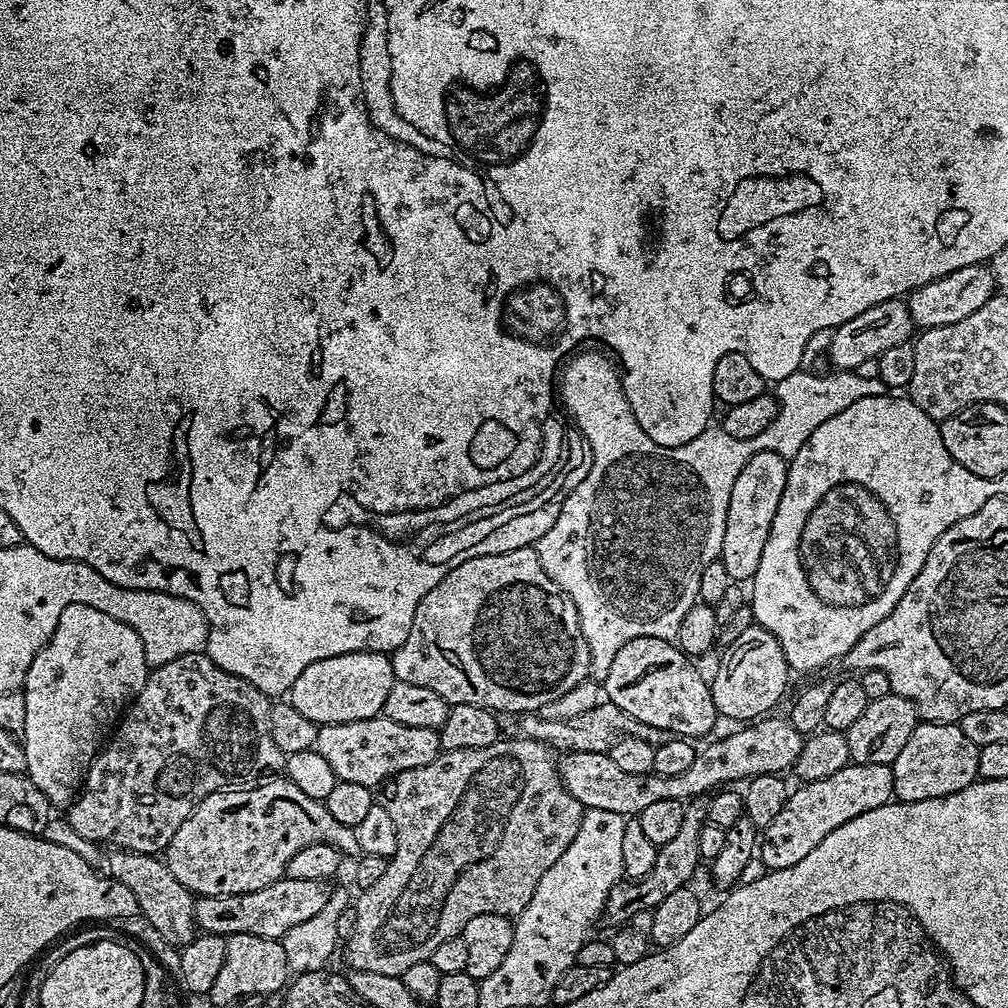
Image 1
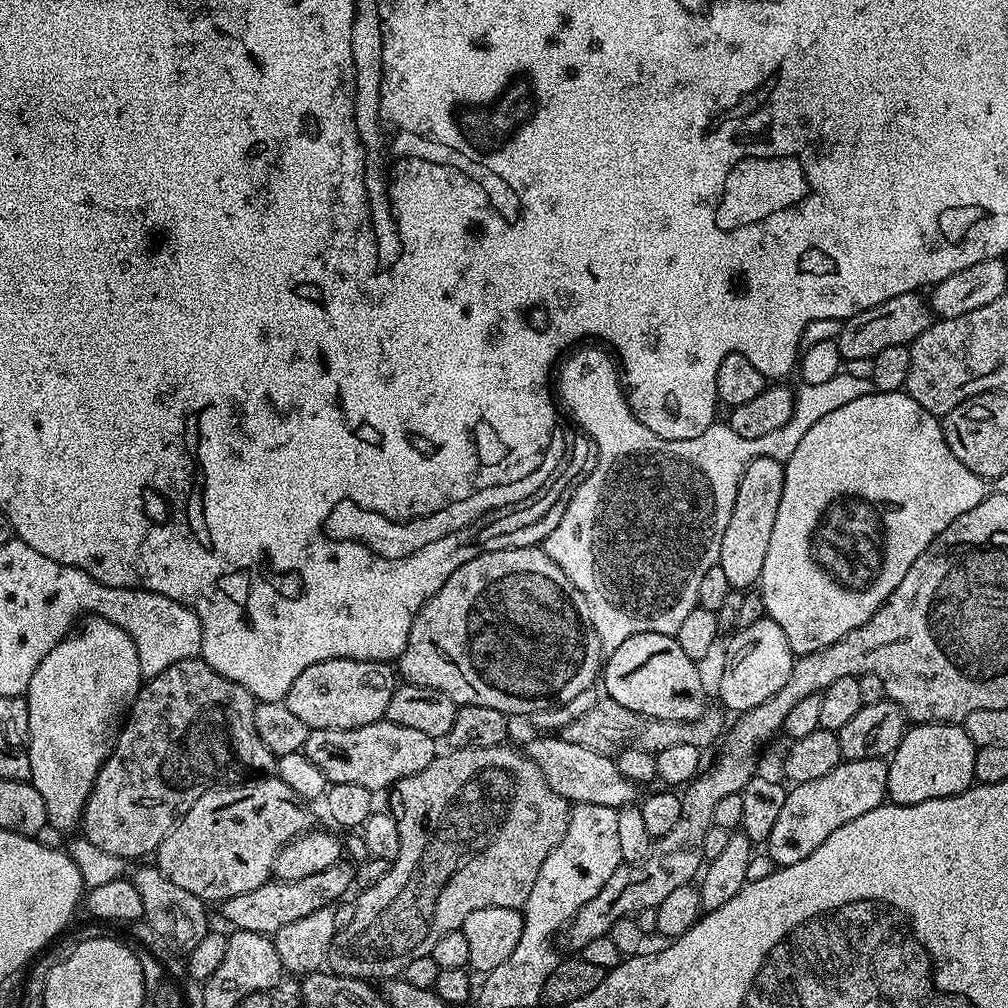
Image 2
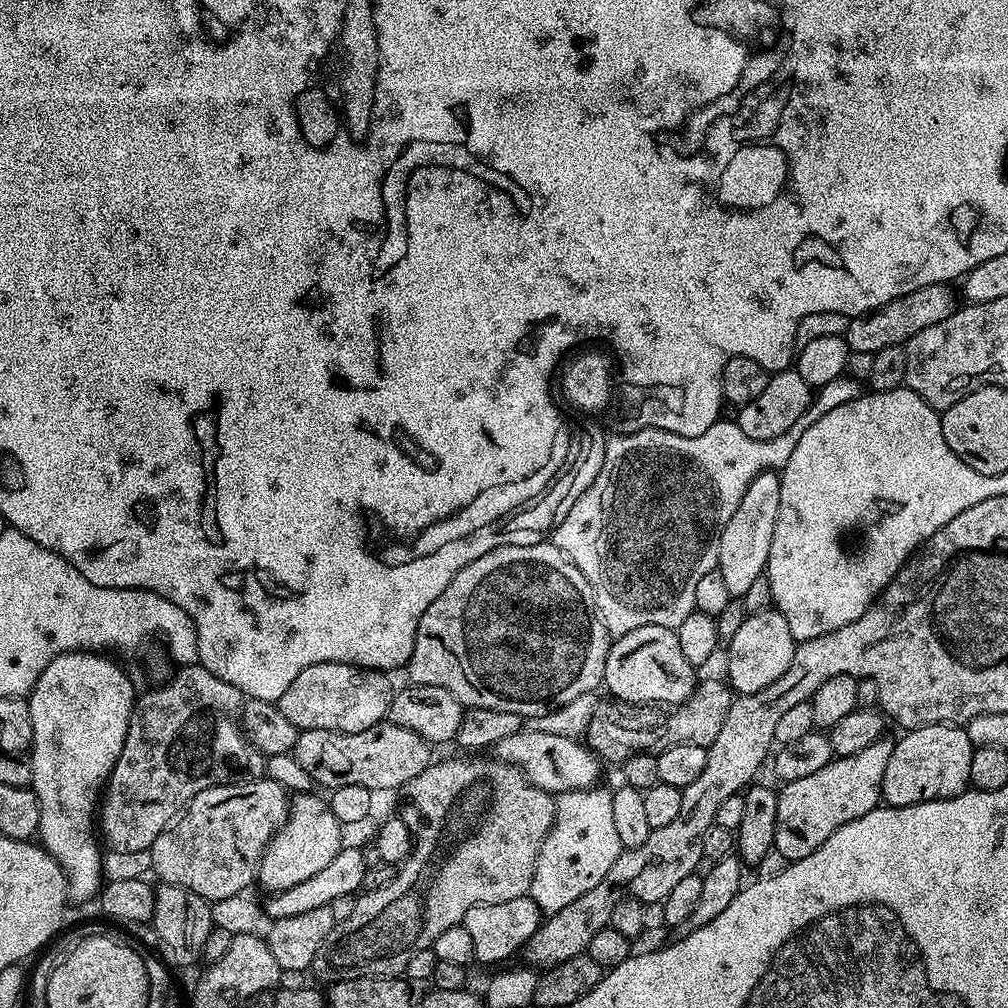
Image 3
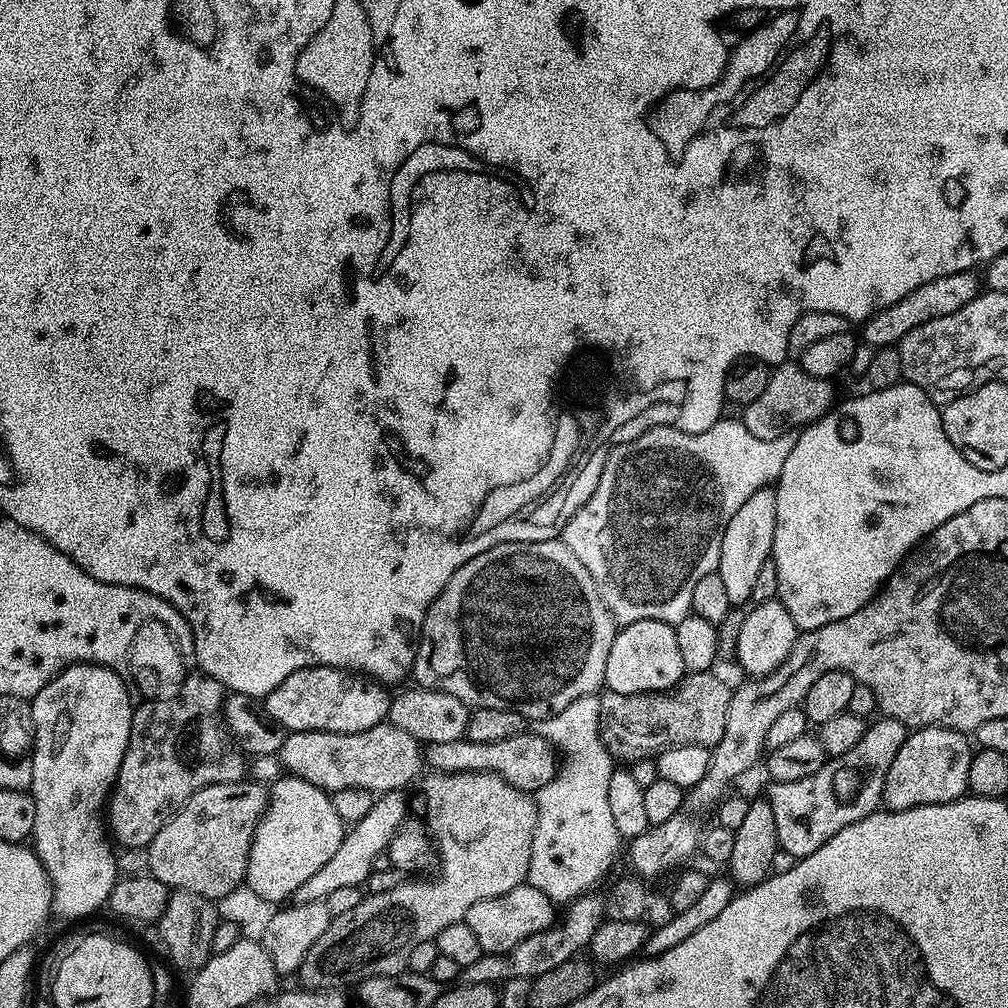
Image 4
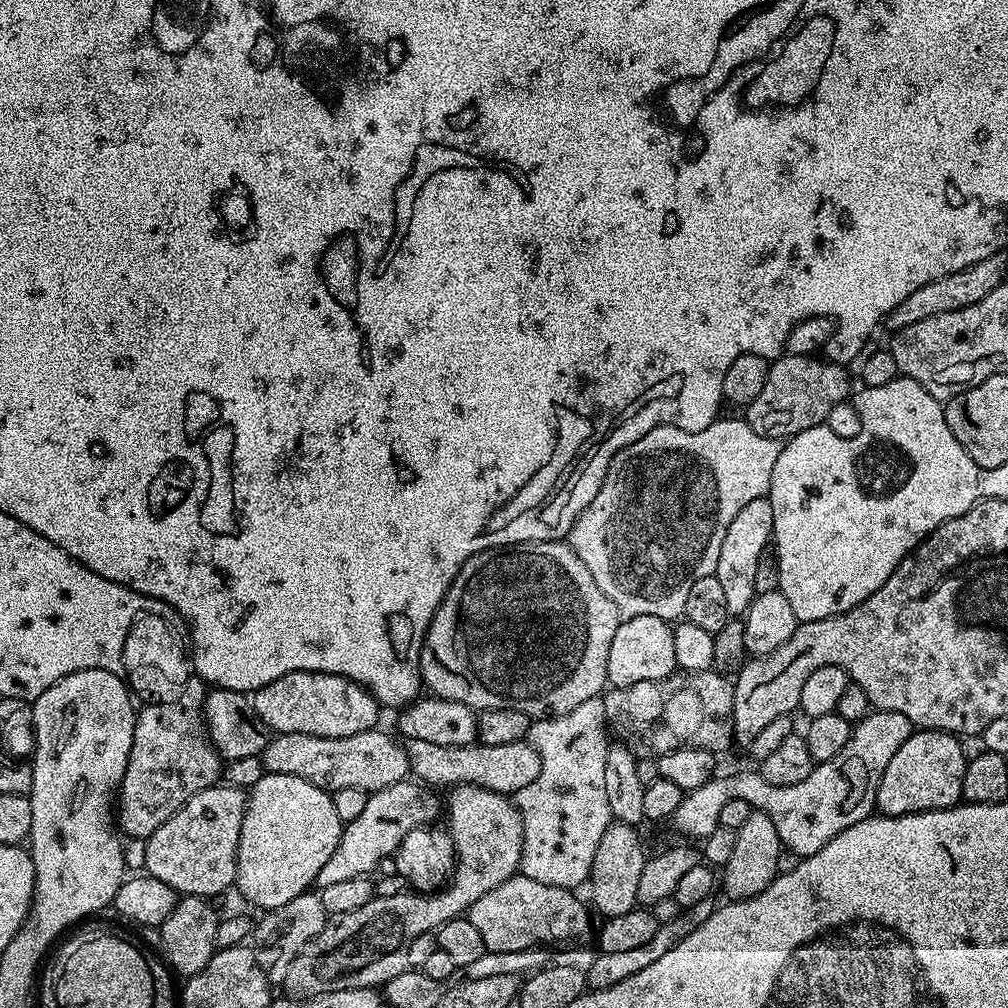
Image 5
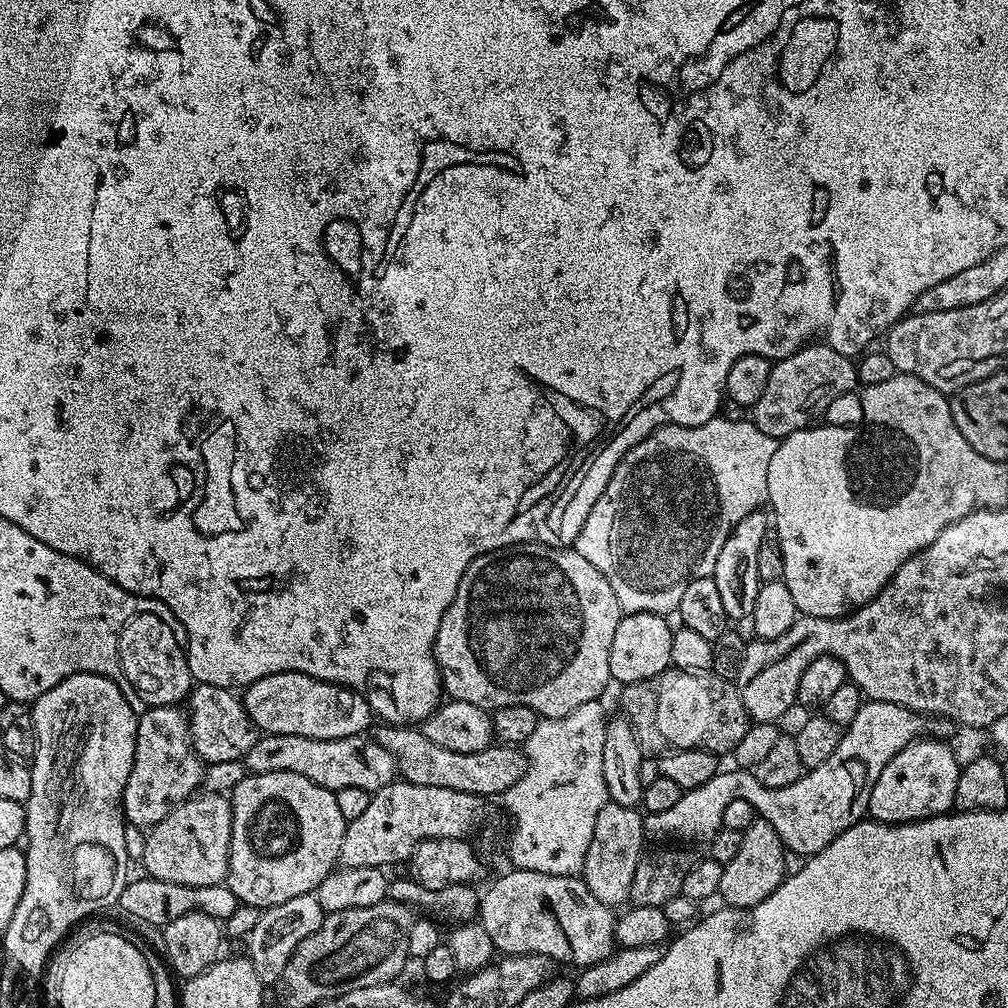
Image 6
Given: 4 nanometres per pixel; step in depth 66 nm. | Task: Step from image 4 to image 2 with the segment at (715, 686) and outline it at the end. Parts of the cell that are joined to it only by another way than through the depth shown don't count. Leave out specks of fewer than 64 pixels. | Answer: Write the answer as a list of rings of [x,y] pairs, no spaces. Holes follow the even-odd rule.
[[[600,698],[590,710],[586,711],[586,714],[582,714],[577,720],[568,720],[562,736],[563,739],[587,748],[599,745],[599,740],[621,740],[621,745],[629,748],[641,748],[653,753],[666,750],[666,746],[678,746],[680,743],[708,750],[708,747],[716,739],[718,739],[717,741],[721,739],[726,728],[725,713],[719,707],[716,708],[709,707],[699,718],[692,720],[689,724],[679,724],[673,720],[649,720],[642,714],[626,710],[626,706],[618,706],[618,702]]]

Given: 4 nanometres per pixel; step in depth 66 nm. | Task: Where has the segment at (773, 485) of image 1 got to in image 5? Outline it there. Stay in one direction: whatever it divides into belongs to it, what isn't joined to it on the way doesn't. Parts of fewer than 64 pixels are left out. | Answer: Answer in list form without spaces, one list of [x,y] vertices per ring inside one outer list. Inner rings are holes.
[[[754,498],[738,510],[734,522],[730,522],[730,530],[726,530],[726,538],[722,538],[722,550],[718,554],[718,566],[715,576],[722,582],[722,591],[726,597],[729,613],[743,614],[747,612],[756,597],[754,590],[754,574],[758,571],[758,558],[769,547],[772,540],[772,523],[774,510],[766,498]]]

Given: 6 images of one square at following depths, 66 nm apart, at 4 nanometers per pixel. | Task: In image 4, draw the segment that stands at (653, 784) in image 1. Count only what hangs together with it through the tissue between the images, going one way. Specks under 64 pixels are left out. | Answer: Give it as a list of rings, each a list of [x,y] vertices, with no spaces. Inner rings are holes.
[[[525,730],[514,738],[502,738],[502,742],[474,742],[467,738],[434,742],[423,749],[422,760],[427,767],[429,764],[432,772],[492,772],[510,782],[510,786],[529,794],[550,783],[558,771],[556,749],[532,730]]]

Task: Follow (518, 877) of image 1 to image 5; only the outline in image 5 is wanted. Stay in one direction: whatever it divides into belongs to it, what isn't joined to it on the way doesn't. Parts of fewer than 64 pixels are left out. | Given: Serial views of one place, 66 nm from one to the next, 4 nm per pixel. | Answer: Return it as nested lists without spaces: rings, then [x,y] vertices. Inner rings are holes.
[[[457,784],[446,796],[446,831],[456,844],[456,867],[450,883],[431,893],[415,890],[399,892],[393,896],[376,896],[358,910],[346,910],[346,914],[329,916],[323,930],[317,934],[294,958],[282,985],[283,991],[294,998],[314,998],[314,994],[330,994],[330,990],[354,990],[376,988],[398,977],[410,968],[408,955],[410,942],[427,932],[435,933],[446,922],[463,917],[468,907],[482,894],[490,894],[502,882],[517,875],[524,850],[524,819],[515,803],[505,793],[479,788],[473,784]]]

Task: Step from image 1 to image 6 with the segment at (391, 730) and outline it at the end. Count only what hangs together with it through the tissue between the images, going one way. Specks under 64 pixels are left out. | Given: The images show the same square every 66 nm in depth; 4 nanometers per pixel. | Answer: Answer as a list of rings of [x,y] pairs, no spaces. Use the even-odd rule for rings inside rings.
[[[264,734],[256,739],[254,746],[250,746],[243,762],[245,769],[257,776],[293,772],[302,778],[310,778],[310,782],[331,792],[346,786],[358,786],[358,790],[374,793],[382,786],[391,784],[398,776],[396,757],[382,750],[376,740],[364,734],[337,740],[302,738],[298,734]]]

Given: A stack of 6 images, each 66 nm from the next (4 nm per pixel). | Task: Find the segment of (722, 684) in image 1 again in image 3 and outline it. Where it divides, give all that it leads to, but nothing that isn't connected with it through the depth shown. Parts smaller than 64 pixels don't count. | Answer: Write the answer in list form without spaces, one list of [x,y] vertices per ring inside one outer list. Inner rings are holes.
[[[775,607],[767,608],[753,616],[745,615],[742,626],[737,630],[733,640],[726,645],[728,652],[728,676],[727,683],[733,693],[741,696],[758,694],[758,690],[766,690],[794,662],[794,654],[798,641],[790,634],[790,626],[786,626],[786,618],[776,611]]]

